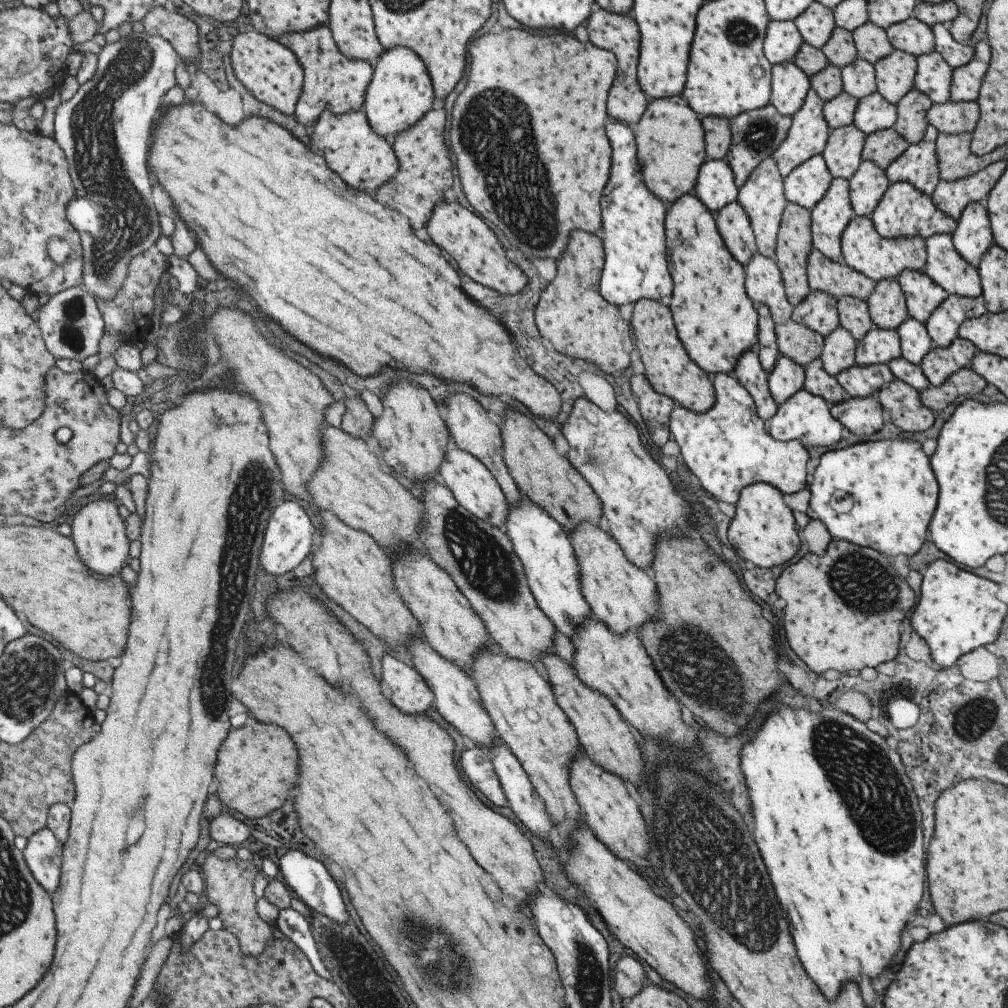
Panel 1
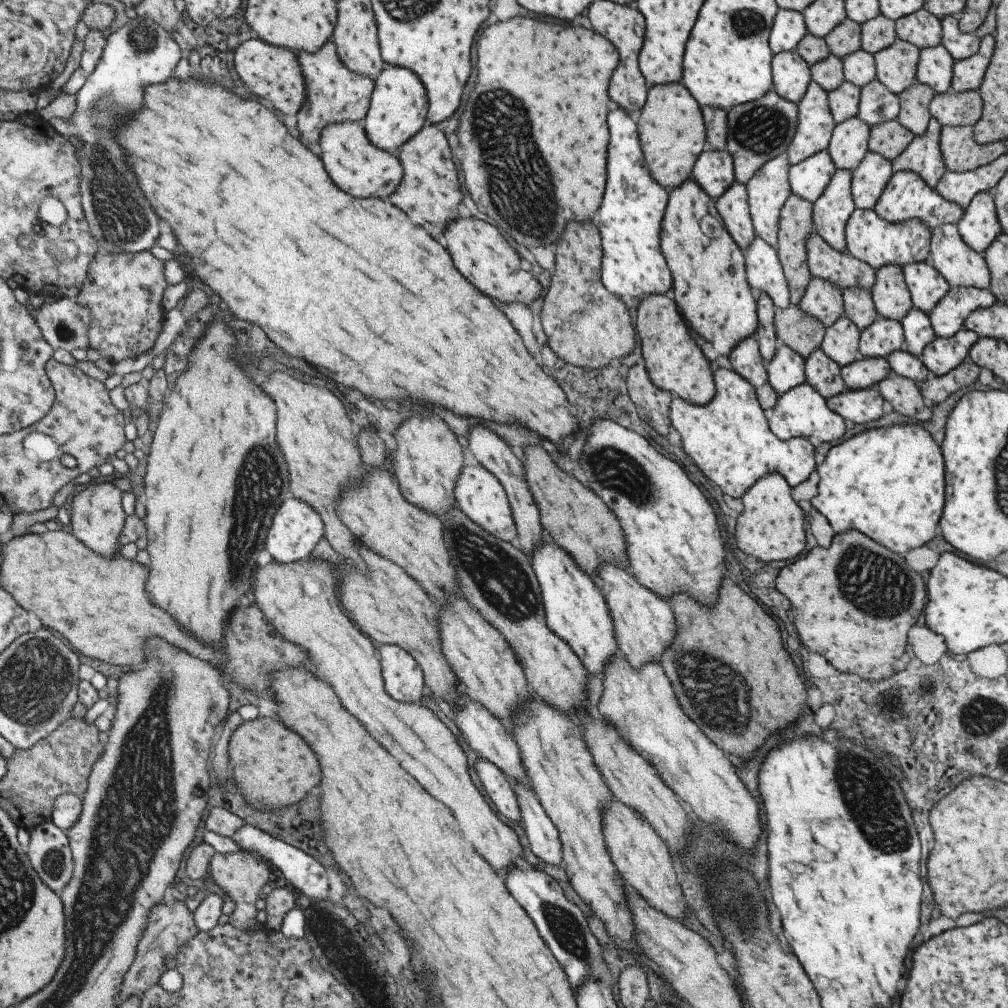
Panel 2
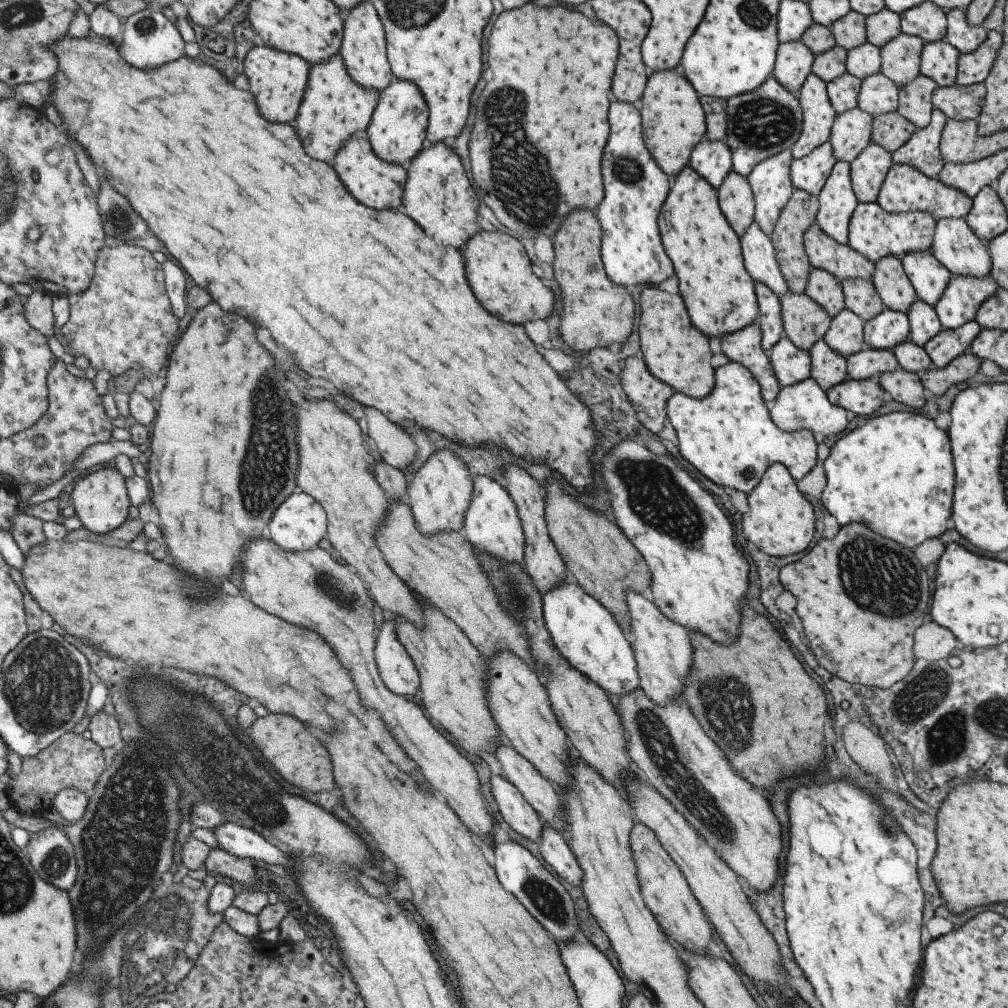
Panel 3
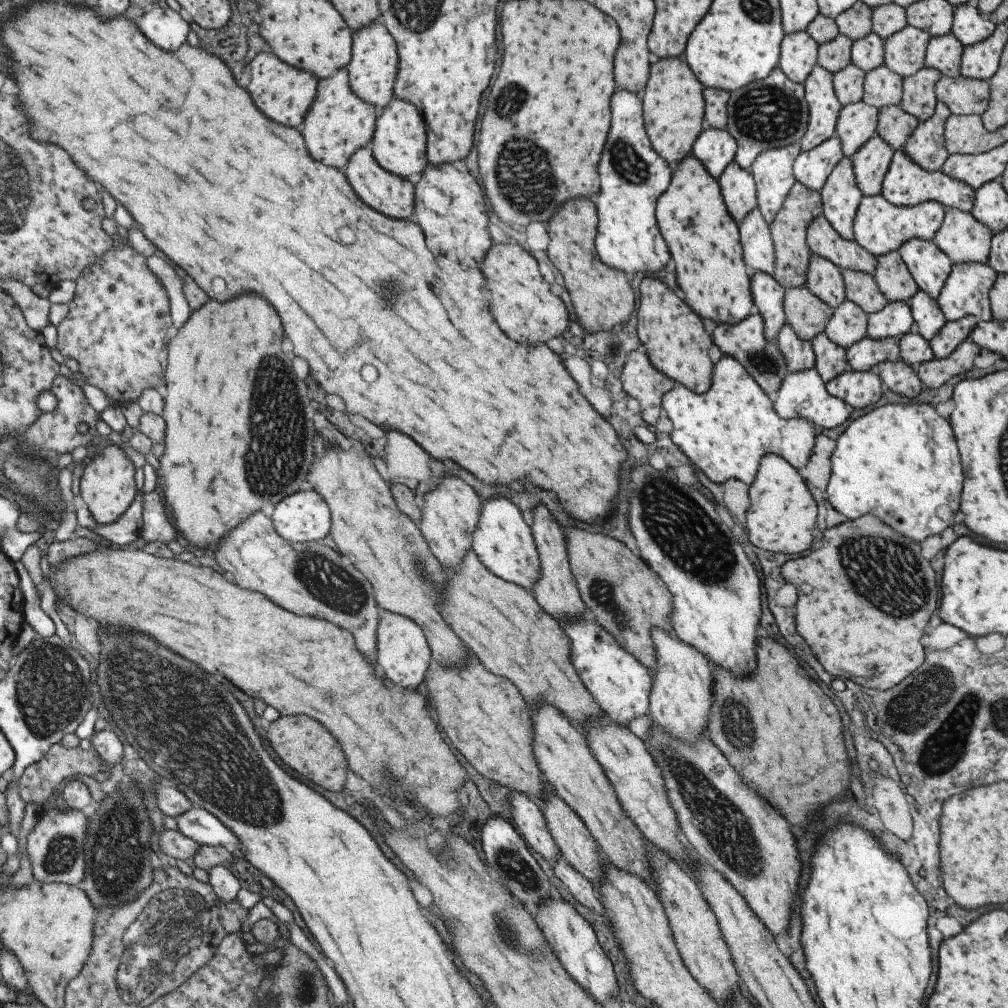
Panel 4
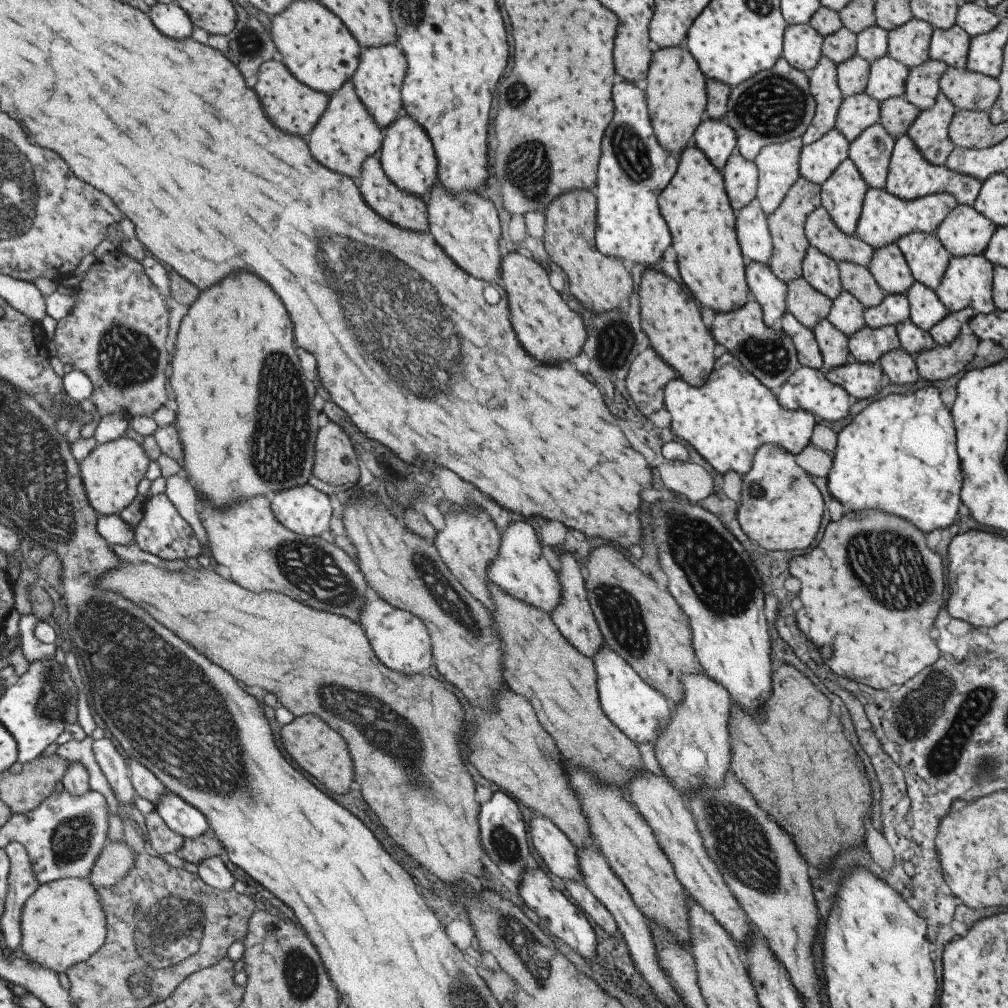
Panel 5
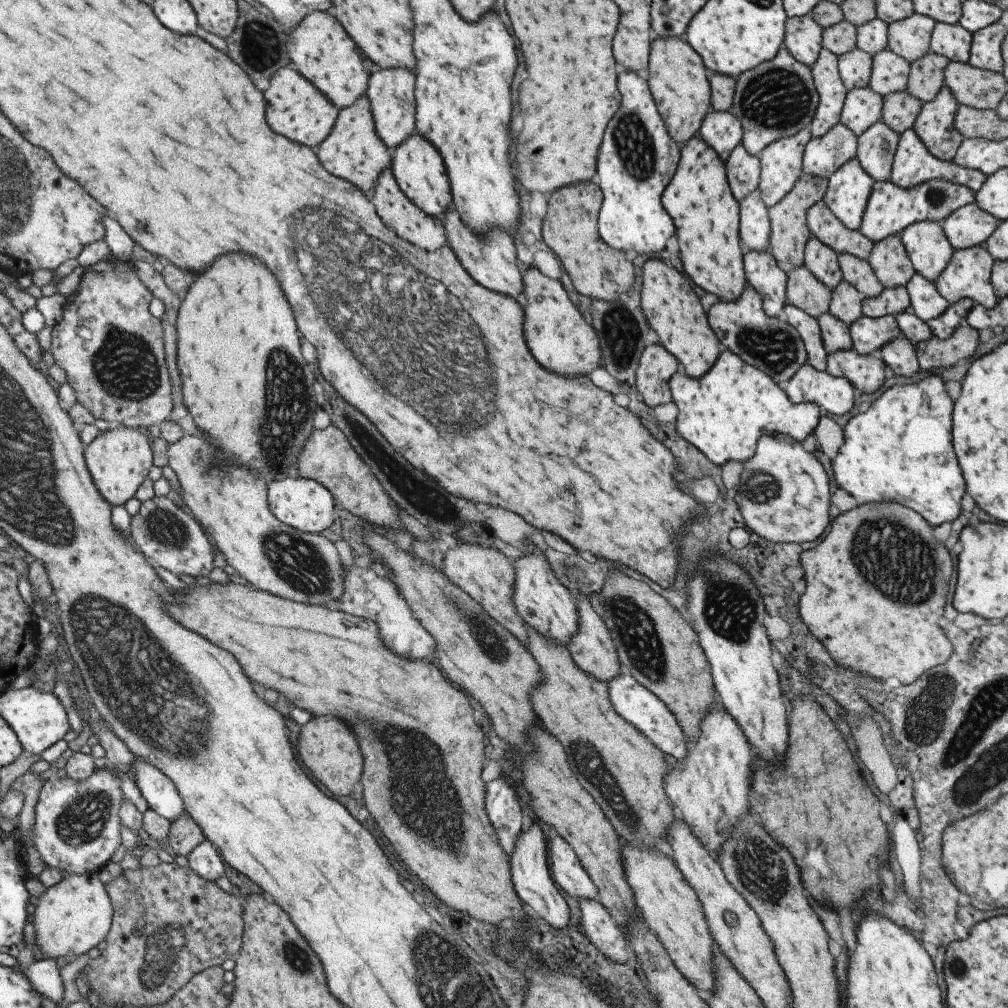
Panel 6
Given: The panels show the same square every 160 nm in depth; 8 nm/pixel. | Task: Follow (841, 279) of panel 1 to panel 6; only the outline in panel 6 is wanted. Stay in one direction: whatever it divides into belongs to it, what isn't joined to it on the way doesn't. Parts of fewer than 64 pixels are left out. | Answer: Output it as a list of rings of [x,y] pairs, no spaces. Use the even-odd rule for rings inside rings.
[[[823,201],[813,204],[805,214],[805,224],[809,234],[821,244],[829,246],[838,254],[851,254],[859,260],[868,260],[873,243],[855,230],[847,230],[831,214]]]

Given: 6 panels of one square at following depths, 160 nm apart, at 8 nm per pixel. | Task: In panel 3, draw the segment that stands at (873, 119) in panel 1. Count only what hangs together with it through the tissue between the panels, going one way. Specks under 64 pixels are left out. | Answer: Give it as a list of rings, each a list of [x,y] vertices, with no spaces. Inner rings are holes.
[[[883,74],[867,76],[860,82],[856,108],[872,118],[879,114],[895,112],[898,108],[898,88]]]

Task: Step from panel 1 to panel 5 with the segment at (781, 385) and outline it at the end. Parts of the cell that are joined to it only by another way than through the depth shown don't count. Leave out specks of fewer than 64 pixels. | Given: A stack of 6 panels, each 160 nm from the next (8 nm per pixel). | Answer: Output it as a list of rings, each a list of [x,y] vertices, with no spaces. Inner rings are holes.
[[[785,311],[777,325],[796,348],[796,357],[801,367],[822,370],[822,358],[812,329],[803,326],[789,311]]]

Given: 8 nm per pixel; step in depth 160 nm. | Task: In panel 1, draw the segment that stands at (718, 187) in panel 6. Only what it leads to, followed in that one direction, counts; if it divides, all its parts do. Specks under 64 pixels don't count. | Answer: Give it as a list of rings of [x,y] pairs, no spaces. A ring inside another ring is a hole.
[[[693,193],[684,194],[667,206],[664,216],[666,262],[673,280],[673,294],[669,310],[677,328],[677,336],[686,348],[690,359],[706,372],[731,374],[739,355],[755,348],[757,342],[757,317],[755,306],[744,289],[742,264],[735,262],[730,250],[718,233],[714,214]]]

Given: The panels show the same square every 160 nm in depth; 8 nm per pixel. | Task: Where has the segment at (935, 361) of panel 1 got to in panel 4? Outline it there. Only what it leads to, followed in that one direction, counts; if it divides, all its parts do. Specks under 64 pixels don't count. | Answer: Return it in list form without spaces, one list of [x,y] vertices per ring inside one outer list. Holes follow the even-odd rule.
[[[963,316],[957,322],[945,321],[939,332],[931,340],[928,340],[933,356],[943,358],[951,354],[954,348],[957,348],[961,342],[969,338],[969,333],[977,322],[978,320],[973,316]]]

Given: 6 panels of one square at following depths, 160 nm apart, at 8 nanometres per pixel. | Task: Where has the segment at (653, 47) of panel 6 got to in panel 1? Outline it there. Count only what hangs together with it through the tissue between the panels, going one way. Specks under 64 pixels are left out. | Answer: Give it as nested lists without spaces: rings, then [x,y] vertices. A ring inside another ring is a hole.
[[[681,94],[653,99],[646,104],[637,121],[636,158],[643,182],[665,206],[673,204],[684,194],[691,194],[700,164],[705,160],[704,130],[701,117],[693,112]]]

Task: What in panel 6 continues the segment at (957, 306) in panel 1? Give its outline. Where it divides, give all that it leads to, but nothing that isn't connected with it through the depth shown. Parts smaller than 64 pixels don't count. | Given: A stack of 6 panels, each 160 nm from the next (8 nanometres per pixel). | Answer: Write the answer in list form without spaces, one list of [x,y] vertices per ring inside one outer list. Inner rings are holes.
[[[983,245],[954,250],[949,263],[933,283],[935,290],[948,305],[965,298],[971,300],[973,304],[981,304],[985,309],[993,309],[999,300],[990,284],[990,271],[993,264],[993,258],[989,256],[989,252]]]

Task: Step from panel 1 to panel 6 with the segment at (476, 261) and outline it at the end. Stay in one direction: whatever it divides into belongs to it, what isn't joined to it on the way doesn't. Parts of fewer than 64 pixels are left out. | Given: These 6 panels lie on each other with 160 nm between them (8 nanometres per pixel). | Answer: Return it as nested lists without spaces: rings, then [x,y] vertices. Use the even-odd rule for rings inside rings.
[[[533,266],[521,276],[523,284],[523,326],[521,334],[527,340],[531,356],[549,372],[559,376],[587,376],[587,372],[601,367],[602,356],[594,328],[583,322],[582,312],[567,298],[559,281],[540,274]]]

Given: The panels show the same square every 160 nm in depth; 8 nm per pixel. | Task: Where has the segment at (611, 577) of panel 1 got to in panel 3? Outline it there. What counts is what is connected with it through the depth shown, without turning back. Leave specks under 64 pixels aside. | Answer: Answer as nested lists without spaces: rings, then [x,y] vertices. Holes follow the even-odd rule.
[[[625,590],[627,618],[629,618],[629,641],[635,672],[643,694],[657,706],[665,706],[669,700],[681,696],[687,672],[691,670],[690,632],[668,620],[649,600],[633,590]]]

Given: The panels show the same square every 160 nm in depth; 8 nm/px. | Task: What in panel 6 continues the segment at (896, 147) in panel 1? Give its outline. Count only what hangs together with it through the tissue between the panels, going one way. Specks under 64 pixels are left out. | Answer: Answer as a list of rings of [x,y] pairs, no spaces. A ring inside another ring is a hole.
[[[906,91],[891,93],[882,98],[880,121],[901,135],[901,132],[912,128],[921,108],[922,103]]]

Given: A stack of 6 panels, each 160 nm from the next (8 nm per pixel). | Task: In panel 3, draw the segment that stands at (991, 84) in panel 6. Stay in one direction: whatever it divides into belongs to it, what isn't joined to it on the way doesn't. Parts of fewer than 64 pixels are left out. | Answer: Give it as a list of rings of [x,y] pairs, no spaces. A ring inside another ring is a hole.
[[[982,83],[970,86],[936,87],[931,94],[933,109],[943,112],[946,119],[963,121],[976,120],[983,106],[984,86]]]

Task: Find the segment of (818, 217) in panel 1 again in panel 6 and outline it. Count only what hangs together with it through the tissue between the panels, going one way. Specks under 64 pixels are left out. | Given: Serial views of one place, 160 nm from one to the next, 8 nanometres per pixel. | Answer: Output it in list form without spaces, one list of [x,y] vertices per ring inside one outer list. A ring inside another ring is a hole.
[[[851,158],[829,176],[822,201],[843,227],[858,231],[873,184],[859,162]]]

